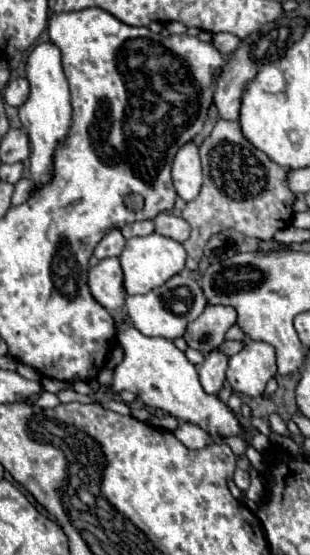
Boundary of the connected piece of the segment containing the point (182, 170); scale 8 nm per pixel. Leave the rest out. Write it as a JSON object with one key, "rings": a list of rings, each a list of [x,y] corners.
{"rings":[[[187,142],[177,150],[171,174],[175,190],[185,202],[193,200],[199,194],[203,184],[203,174],[201,174],[199,148],[193,142]]]}

